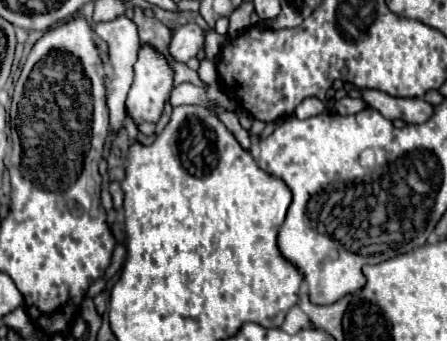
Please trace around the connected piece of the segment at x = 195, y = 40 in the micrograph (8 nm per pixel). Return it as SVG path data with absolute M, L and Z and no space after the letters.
M186 23L180 29L176 29L176 35L170 41L170 53L176 61L186 63L190 57L196 57L202 45L204 45L204 31L196 23Z

